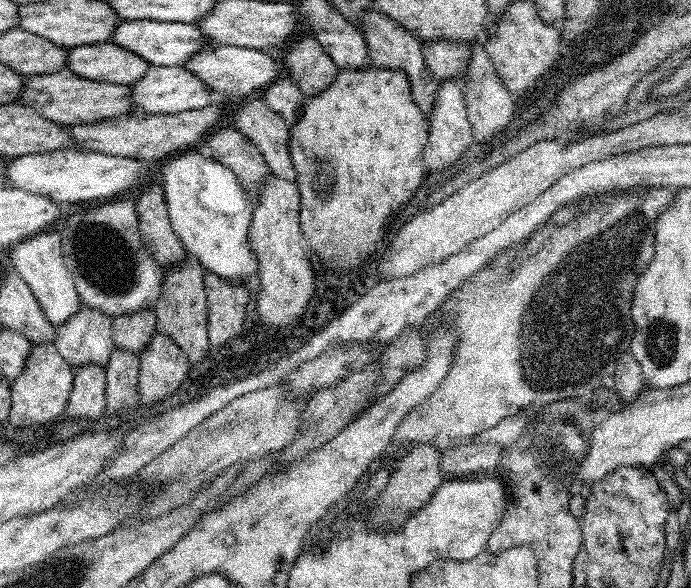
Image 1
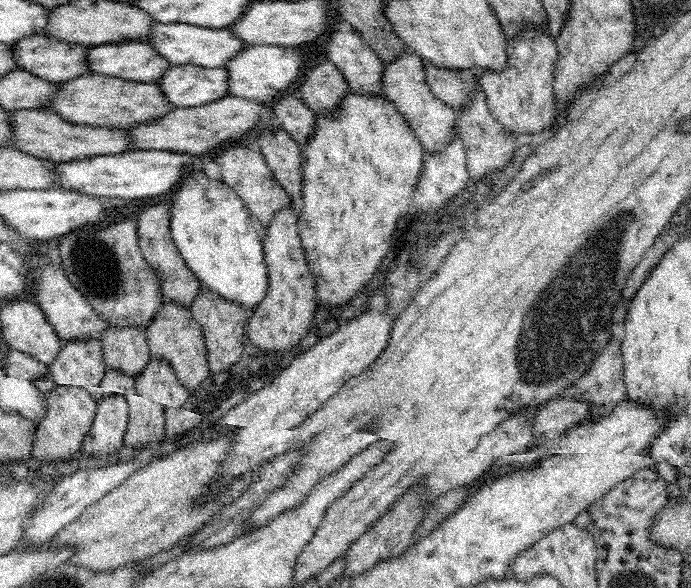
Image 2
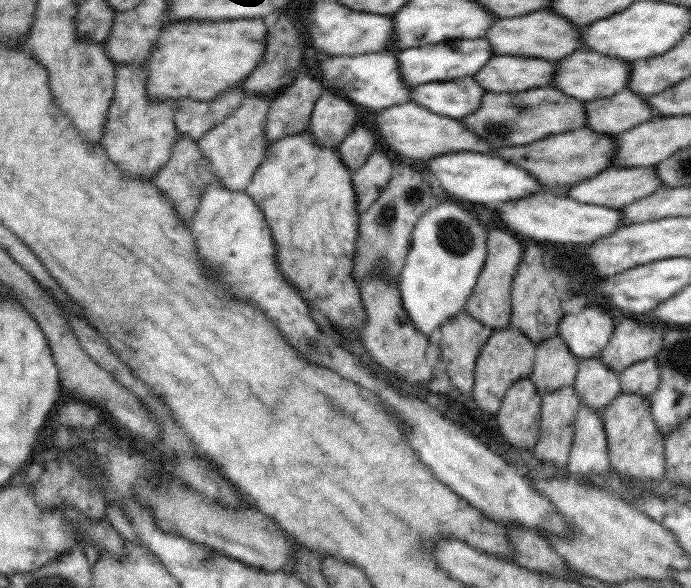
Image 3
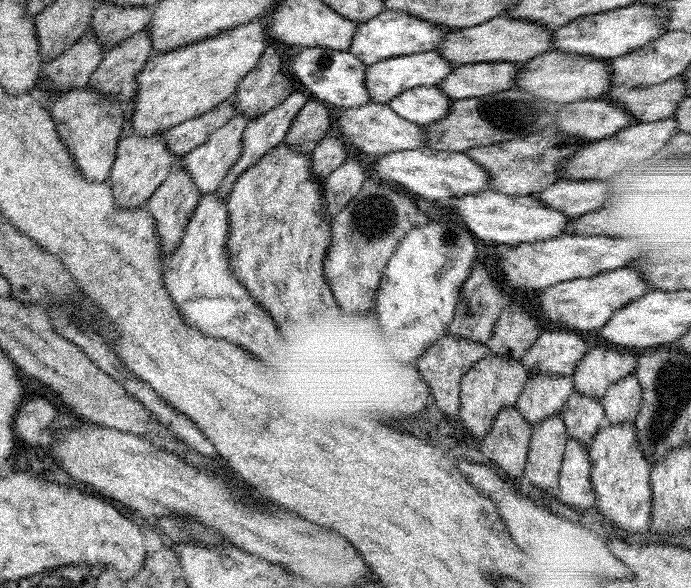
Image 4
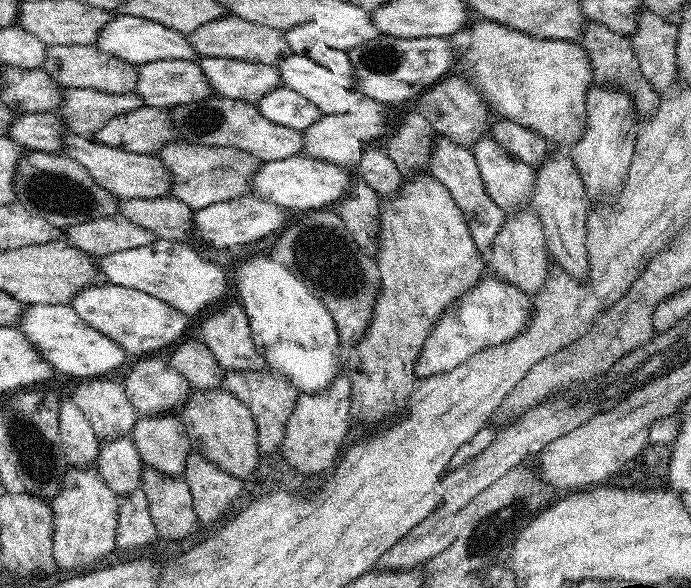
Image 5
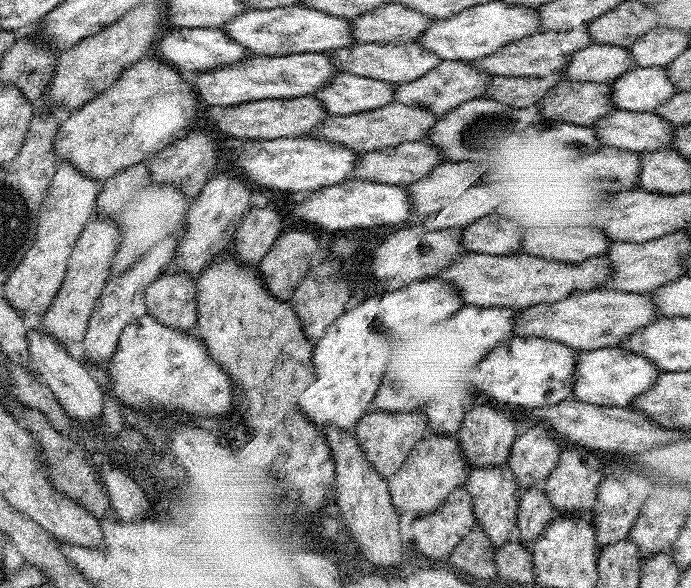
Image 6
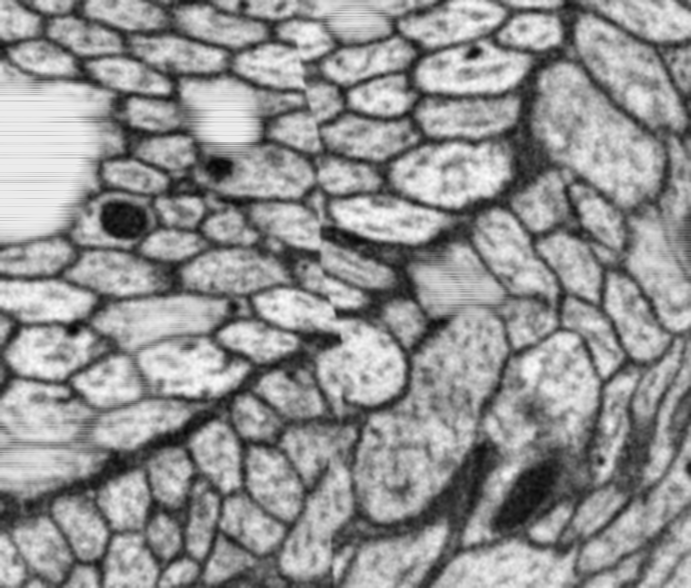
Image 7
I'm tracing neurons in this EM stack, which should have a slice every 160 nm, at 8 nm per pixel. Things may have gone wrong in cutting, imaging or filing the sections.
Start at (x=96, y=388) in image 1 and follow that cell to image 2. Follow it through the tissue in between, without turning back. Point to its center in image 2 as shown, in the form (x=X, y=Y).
(x=107, y=437)

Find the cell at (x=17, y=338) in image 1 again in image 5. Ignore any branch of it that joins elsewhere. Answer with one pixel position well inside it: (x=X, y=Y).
(x=77, y=435)

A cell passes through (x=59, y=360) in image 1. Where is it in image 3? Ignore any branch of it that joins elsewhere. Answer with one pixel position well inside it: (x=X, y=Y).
(x=634, y=447)

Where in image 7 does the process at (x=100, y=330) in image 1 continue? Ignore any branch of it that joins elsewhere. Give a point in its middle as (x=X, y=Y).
(x=164, y=534)

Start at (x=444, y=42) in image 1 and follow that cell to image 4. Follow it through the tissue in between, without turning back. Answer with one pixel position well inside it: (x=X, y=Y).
(x=190, y=134)

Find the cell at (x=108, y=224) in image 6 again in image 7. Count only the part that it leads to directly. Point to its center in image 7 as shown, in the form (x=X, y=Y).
(x=645, y=341)

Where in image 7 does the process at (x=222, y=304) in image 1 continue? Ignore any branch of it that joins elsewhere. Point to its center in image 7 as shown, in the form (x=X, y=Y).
(x=311, y=446)

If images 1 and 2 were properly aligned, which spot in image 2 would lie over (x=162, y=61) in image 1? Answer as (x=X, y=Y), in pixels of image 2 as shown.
(x=149, y=59)

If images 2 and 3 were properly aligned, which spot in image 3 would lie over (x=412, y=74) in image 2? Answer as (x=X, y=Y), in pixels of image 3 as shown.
(x=266, y=86)

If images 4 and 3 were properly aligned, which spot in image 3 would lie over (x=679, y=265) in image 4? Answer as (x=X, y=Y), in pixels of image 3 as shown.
(x=685, y=262)

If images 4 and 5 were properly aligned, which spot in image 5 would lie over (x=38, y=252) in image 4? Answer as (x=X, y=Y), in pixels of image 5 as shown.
(x=641, y=249)

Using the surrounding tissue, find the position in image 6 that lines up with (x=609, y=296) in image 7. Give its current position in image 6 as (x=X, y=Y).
(x=82, y=292)

